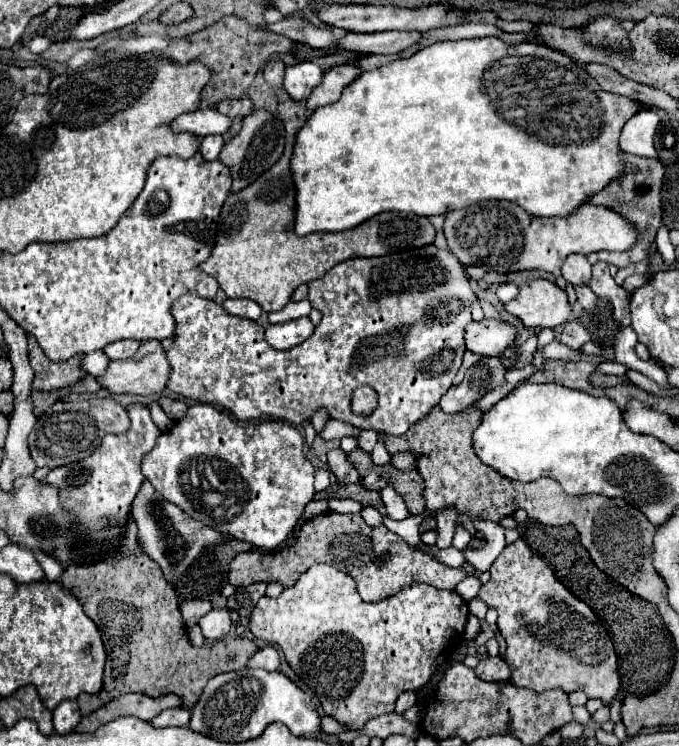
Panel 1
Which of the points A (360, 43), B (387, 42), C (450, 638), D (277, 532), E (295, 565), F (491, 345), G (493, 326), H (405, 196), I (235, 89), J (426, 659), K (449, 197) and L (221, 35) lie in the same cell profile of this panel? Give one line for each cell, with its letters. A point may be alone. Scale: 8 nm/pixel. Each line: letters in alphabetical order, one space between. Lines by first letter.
A B
C J
D
E
F G
H K
I L

